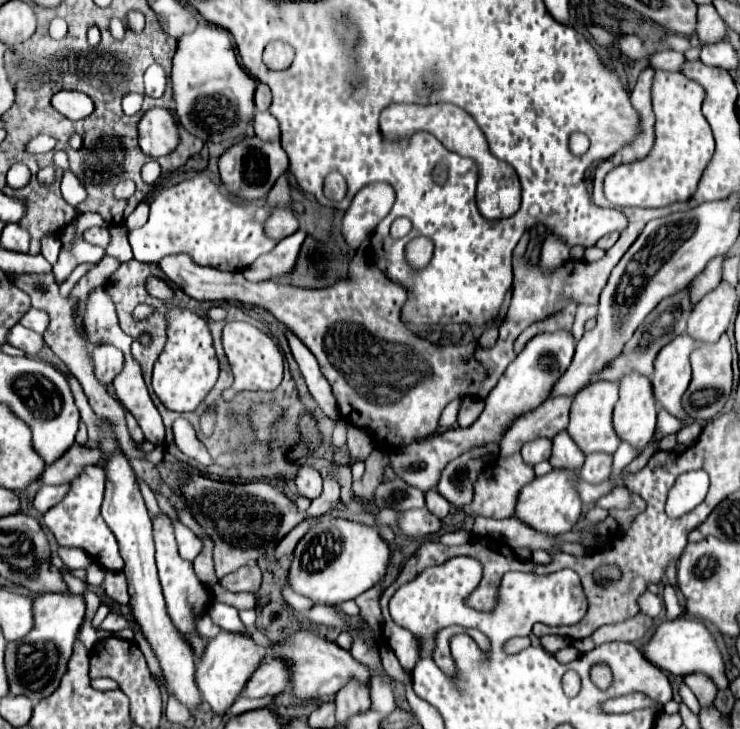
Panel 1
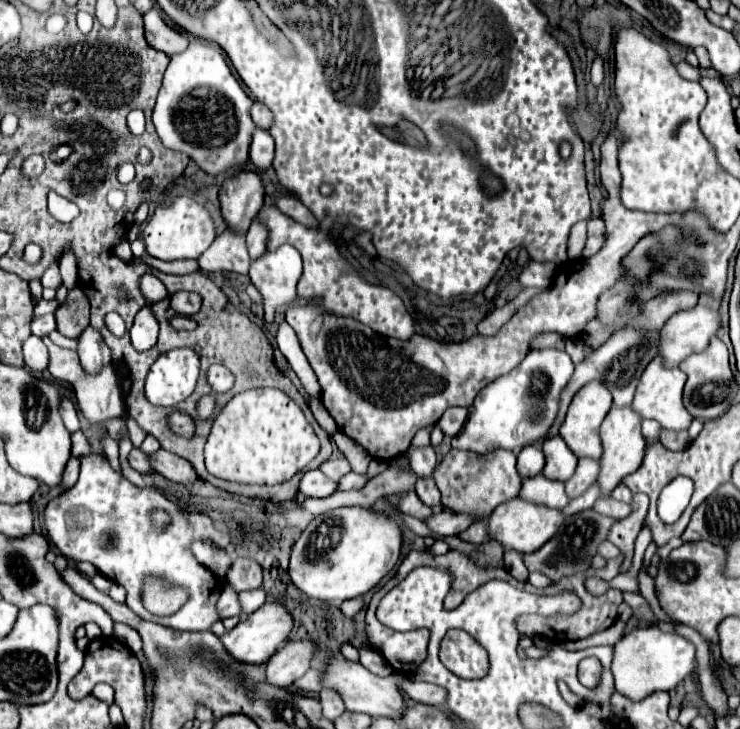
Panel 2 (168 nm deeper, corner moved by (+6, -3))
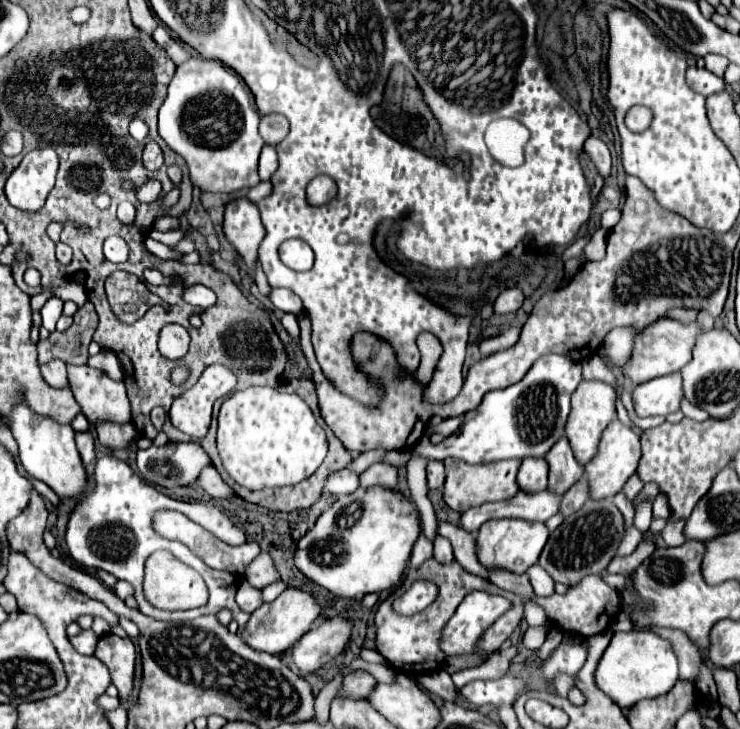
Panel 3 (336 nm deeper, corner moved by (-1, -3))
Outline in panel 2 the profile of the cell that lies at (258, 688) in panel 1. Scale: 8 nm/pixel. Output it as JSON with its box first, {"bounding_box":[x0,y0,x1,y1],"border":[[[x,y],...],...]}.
{"bounding_box":[266,641,314,687],"border":[[[290,641],[278,649],[266,663],[266,683],[274,687],[290,687],[310,669],[314,647],[310,641]]]}

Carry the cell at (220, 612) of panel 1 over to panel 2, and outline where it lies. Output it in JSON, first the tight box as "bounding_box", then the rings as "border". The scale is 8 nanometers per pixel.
{"bounding_box":[218,587,240,621],"border":[[[226,587],[218,599],[218,615],[224,621],[228,617],[234,617],[234,613],[240,613],[236,591],[232,587]]]}

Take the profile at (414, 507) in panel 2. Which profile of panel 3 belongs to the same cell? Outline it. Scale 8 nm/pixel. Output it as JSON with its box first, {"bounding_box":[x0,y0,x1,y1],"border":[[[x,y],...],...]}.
{"bounding_box":[439,523,487,579],"border":[[[439,523],[439,535],[447,537],[453,545],[453,555],[455,555],[455,561],[467,571],[467,573],[473,573],[473,575],[479,575],[483,579],[487,579],[487,569],[481,567],[479,559],[477,559],[477,553],[475,553],[475,537],[471,533],[467,533],[465,529],[459,529],[451,523]]]}

